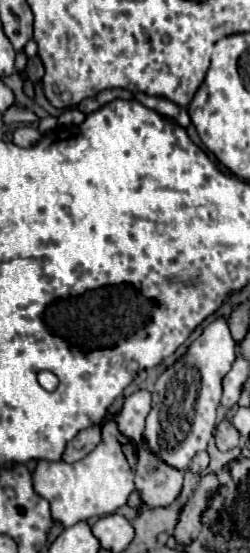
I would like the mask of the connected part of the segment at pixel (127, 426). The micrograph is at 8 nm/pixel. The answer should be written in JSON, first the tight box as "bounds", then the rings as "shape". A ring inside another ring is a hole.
{"bounds":[116,390,152,442],"shape":[[[136,390],[134,394],[130,394],[124,400],[122,412],[116,416],[118,428],[124,436],[128,436],[136,442],[142,438],[144,420],[150,412],[150,400],[152,400],[152,394],[148,390]]]}

